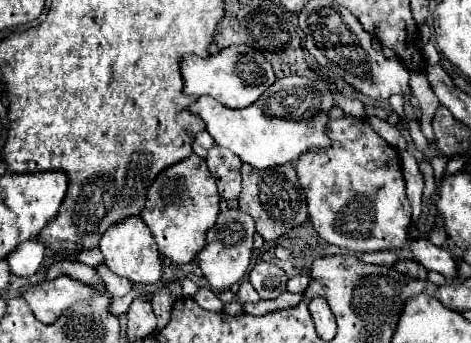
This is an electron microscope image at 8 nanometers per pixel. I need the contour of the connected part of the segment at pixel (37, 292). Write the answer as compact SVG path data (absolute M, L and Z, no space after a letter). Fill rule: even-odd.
M61 276L57 280L43 280L33 286L25 286L19 290L19 296L25 298L33 316L45 324L55 322L55 318L67 310L71 304L79 300L87 300L97 290L85 286L73 278Z

